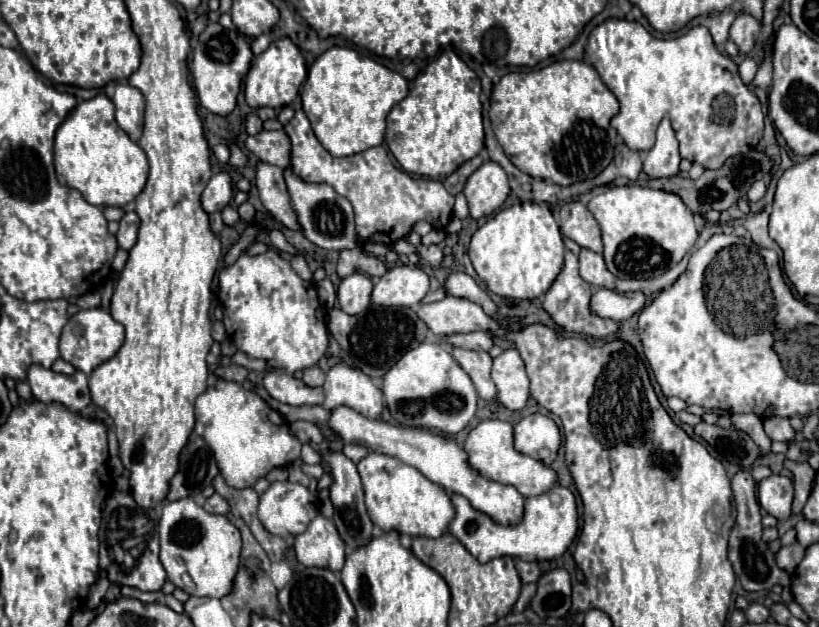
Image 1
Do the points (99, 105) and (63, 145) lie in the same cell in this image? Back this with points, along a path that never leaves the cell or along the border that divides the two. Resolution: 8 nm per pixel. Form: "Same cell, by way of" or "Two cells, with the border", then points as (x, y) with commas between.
Same cell, by way of (78, 116)

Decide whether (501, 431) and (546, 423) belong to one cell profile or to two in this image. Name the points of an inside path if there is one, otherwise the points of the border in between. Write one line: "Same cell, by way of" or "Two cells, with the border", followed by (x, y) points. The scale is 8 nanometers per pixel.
Two cells, with the border (514, 422), (514, 444), (516, 450), (518, 450), (518, 452), (521, 452), (522, 454), (527, 454), (532, 458), (541, 460), (546, 466), (550, 467)

